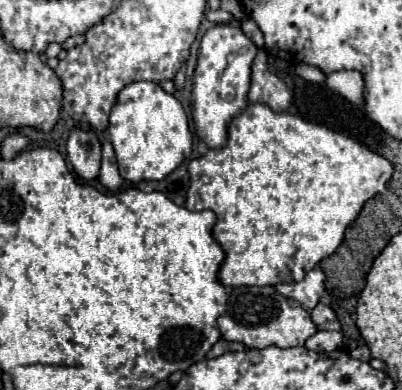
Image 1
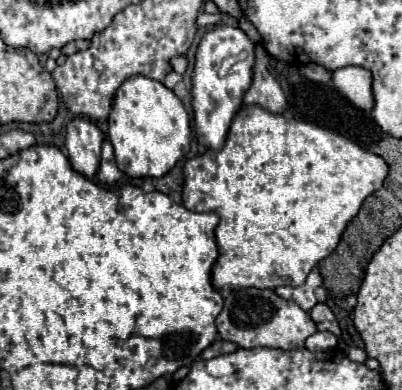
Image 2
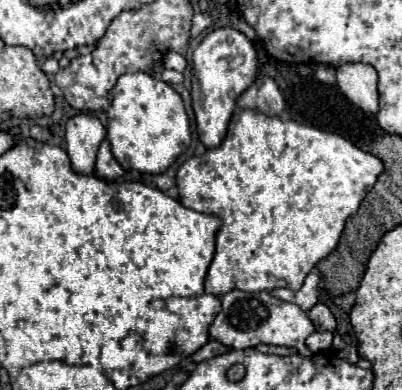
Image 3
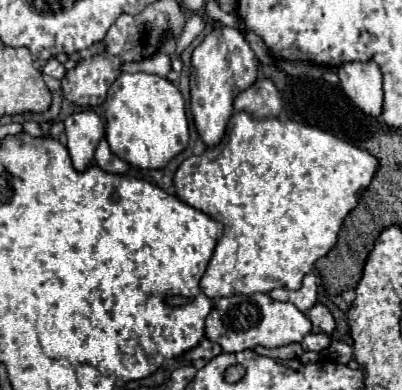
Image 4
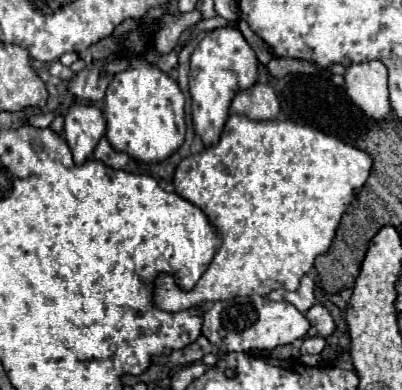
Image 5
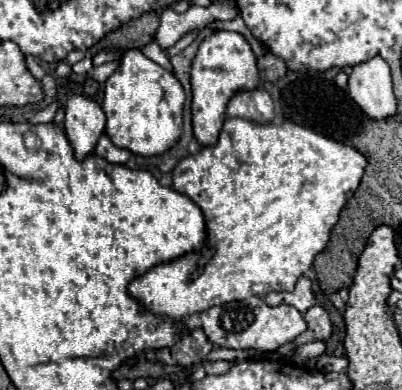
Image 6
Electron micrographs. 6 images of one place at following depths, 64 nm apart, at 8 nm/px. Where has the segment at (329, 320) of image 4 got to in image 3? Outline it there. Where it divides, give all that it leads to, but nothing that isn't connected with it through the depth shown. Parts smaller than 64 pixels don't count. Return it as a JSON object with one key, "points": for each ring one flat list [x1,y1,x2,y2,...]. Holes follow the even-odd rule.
{"points":[[318,302,318,304,308,312,308,316,312,318,312,322,314,322,314,326,316,326,318,332,324,332,324,330,336,332,336,320,334,320,334,316,332,316,332,312,328,310,326,304]]}

